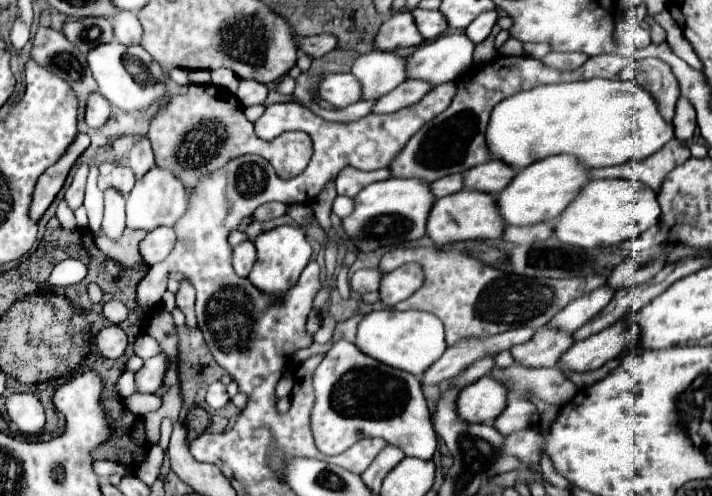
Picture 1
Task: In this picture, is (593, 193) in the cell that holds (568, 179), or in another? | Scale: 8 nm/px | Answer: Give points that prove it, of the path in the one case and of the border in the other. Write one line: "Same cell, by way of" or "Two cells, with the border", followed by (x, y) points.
Two cells, with the border (553, 223), (575, 200), (579, 191), (592, 179)

